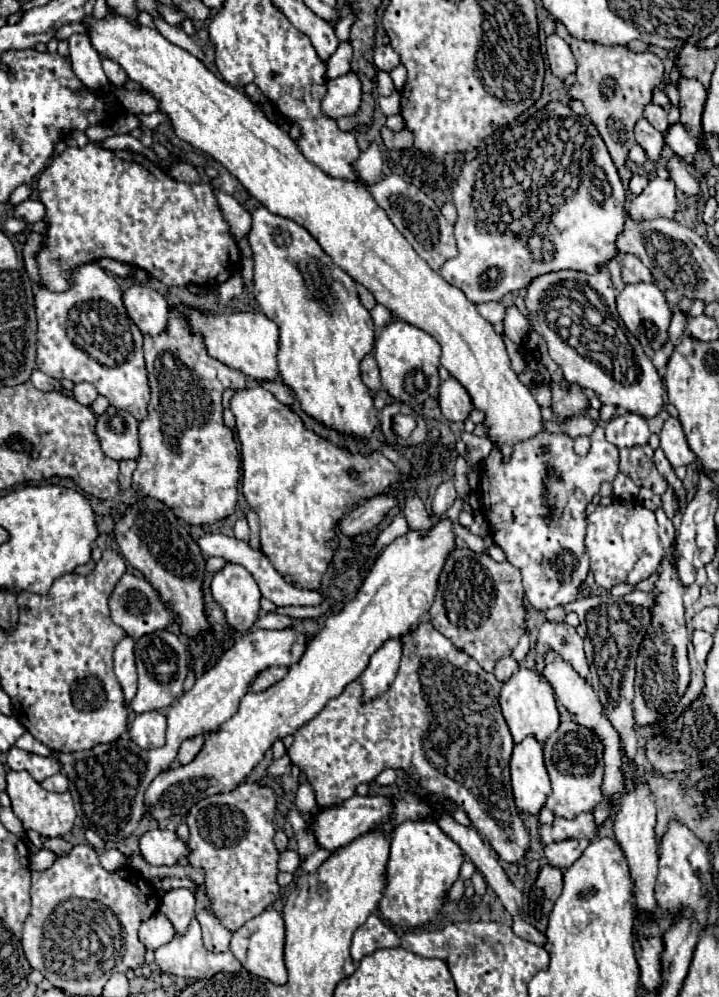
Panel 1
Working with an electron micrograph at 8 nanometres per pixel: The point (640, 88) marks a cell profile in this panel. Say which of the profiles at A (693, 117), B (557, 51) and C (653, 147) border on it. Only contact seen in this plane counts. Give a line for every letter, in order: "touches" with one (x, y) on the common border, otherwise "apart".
A: apart
B: touches (570, 49)
C: touches (634, 128)

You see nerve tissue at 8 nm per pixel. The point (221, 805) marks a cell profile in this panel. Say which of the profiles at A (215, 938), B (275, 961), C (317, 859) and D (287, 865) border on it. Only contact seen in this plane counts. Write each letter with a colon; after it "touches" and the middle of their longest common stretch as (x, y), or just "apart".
A: touches (211, 912)
B: touches (252, 918)
C: apart
D: touches (278, 862)

